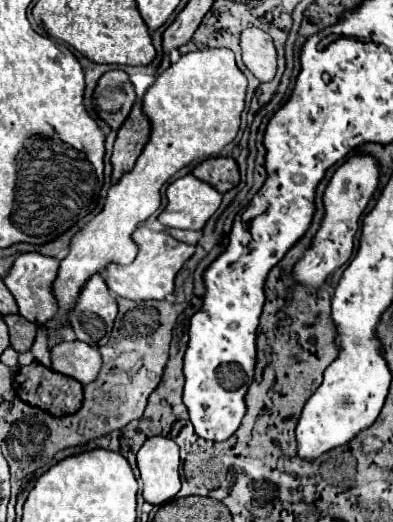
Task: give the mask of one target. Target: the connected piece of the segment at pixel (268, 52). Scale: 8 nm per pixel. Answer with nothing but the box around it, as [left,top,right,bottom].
[242,27,278,81]

